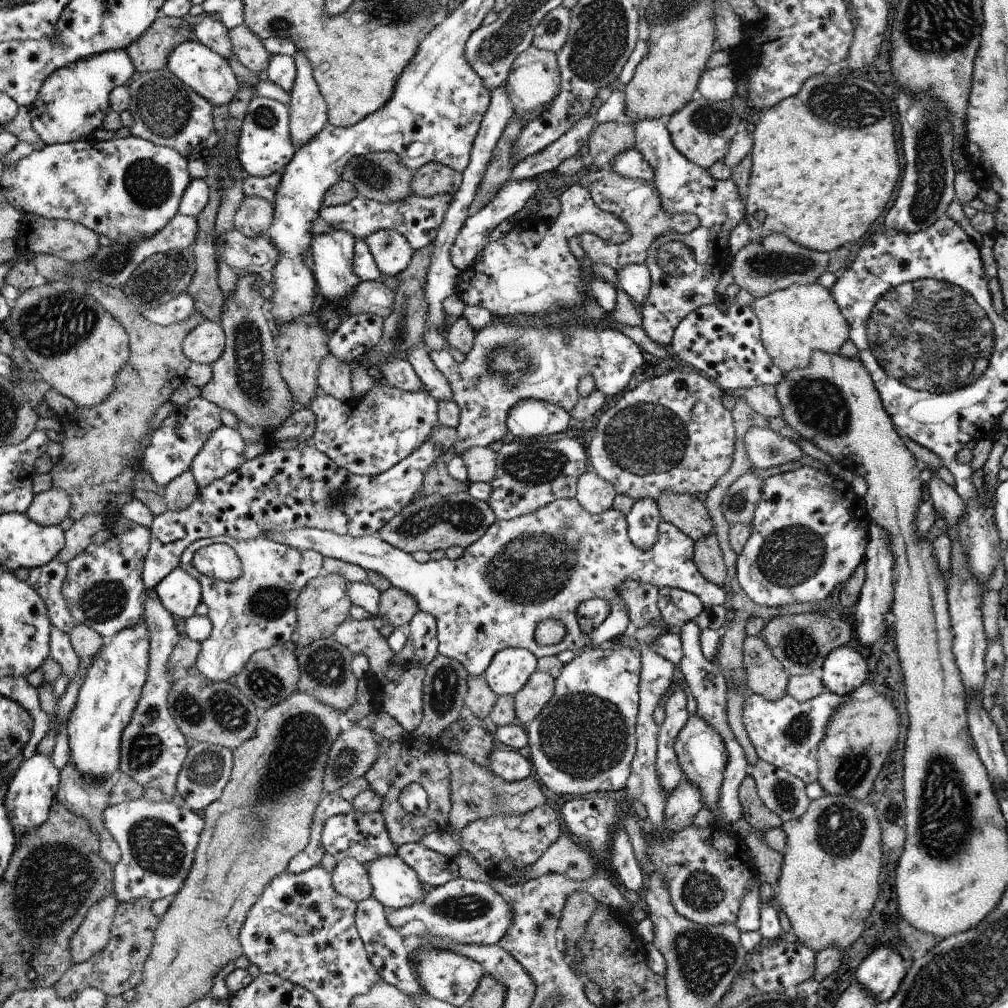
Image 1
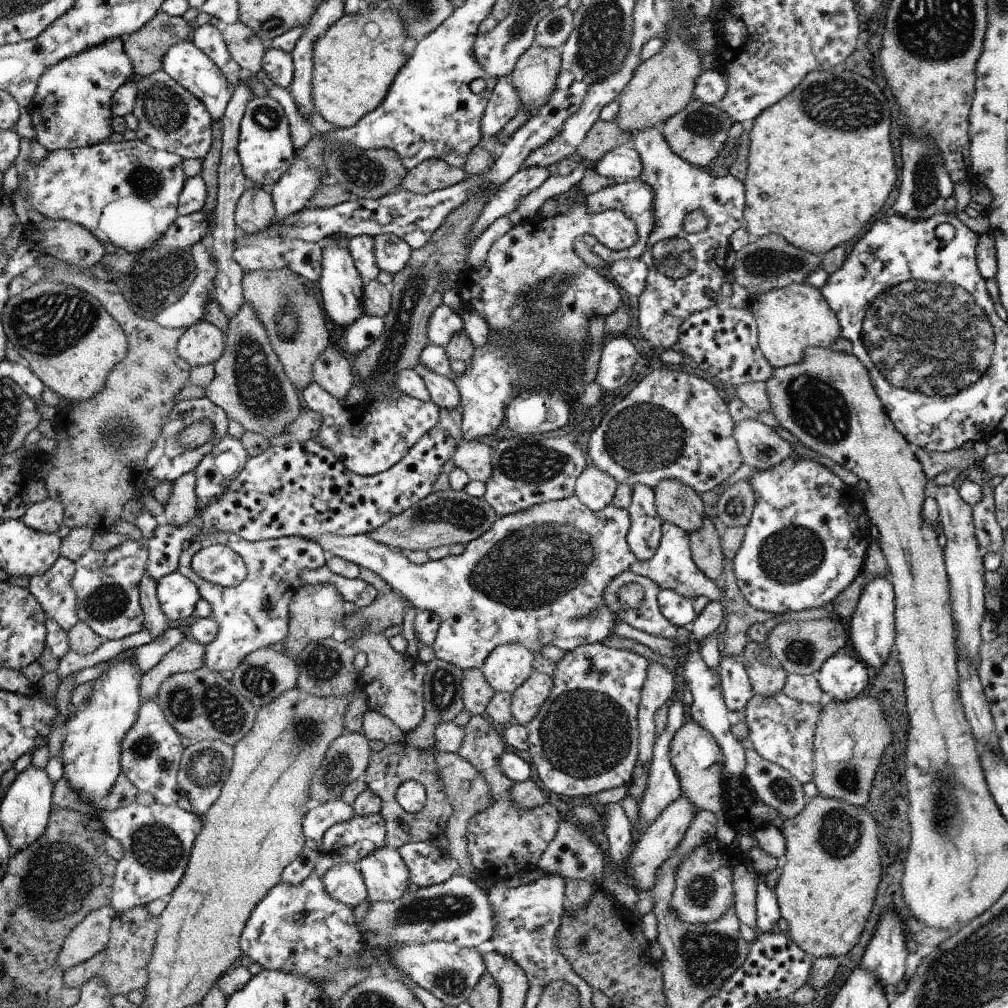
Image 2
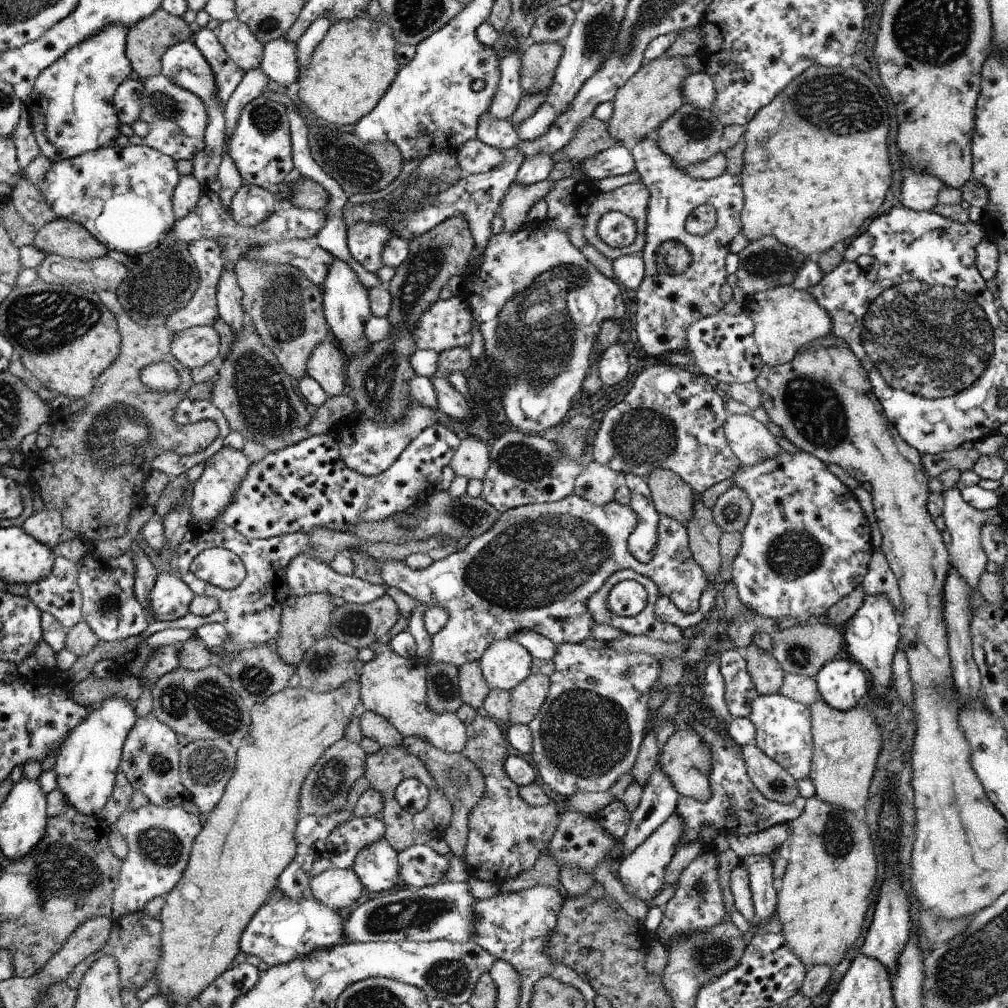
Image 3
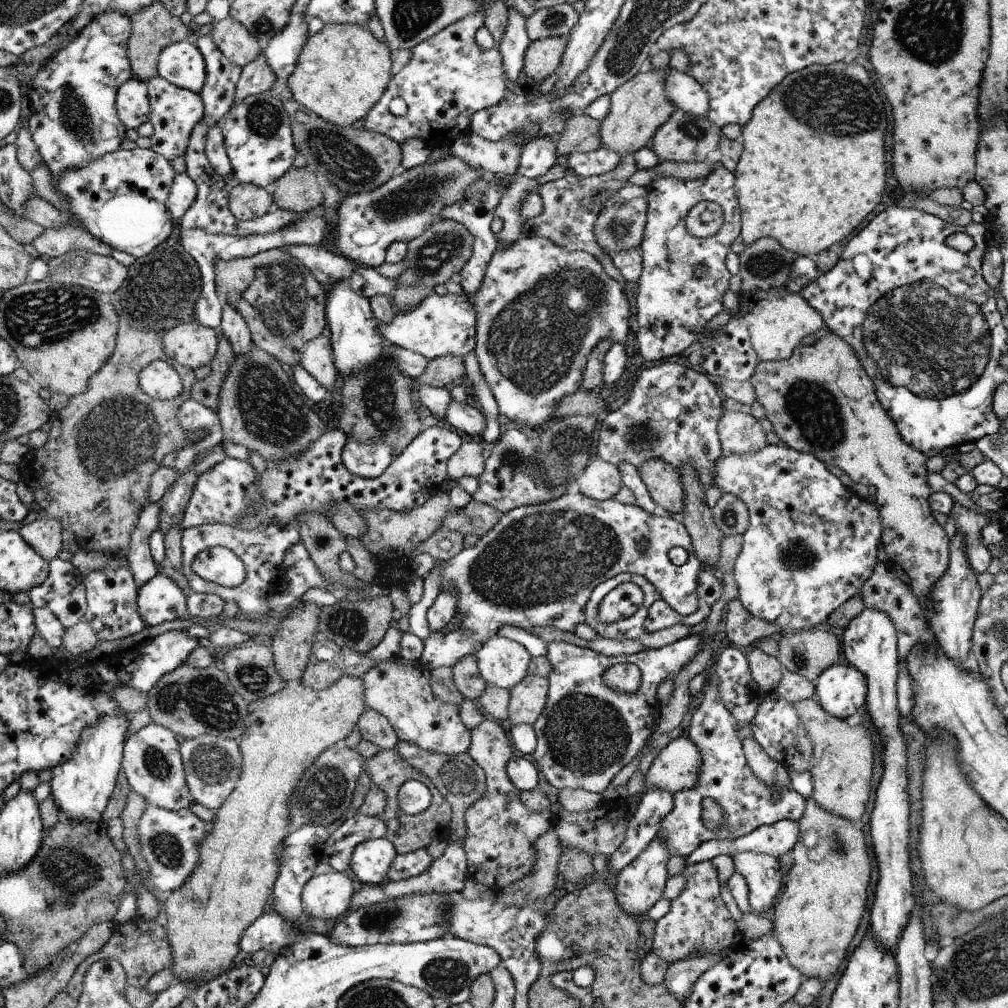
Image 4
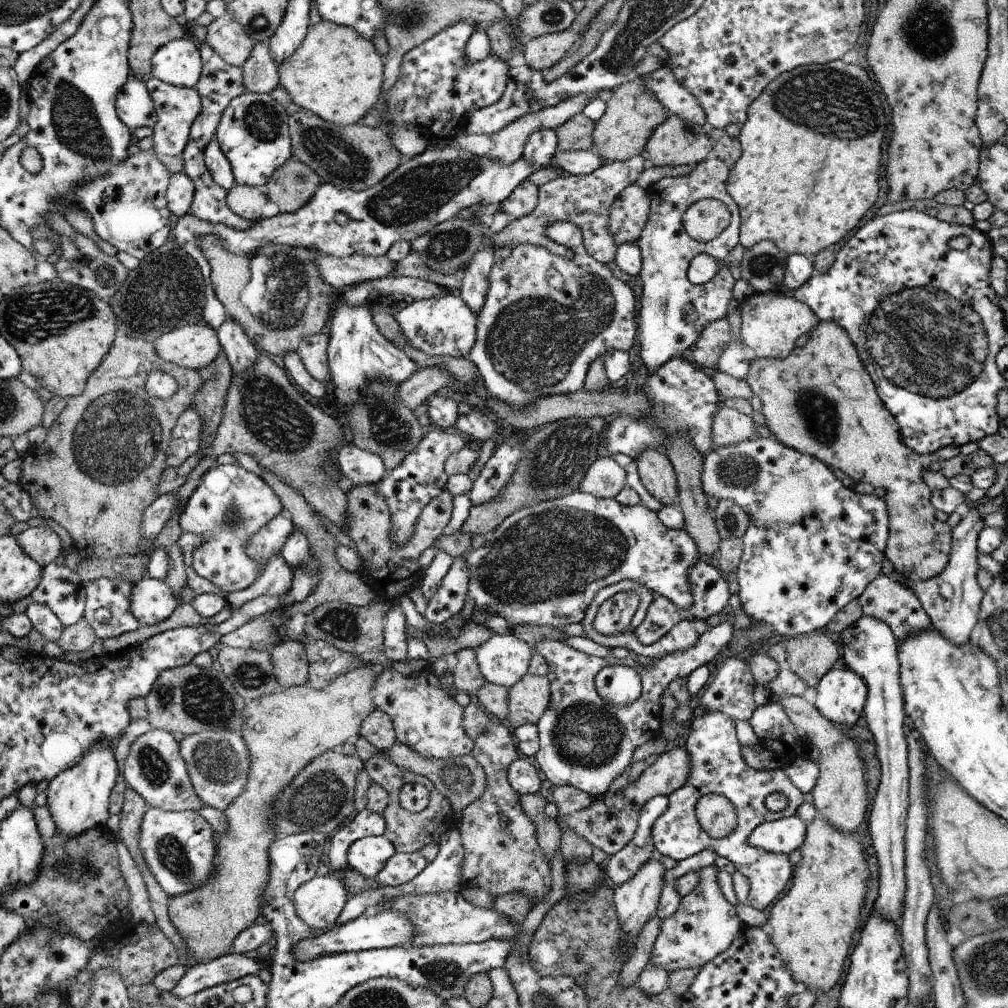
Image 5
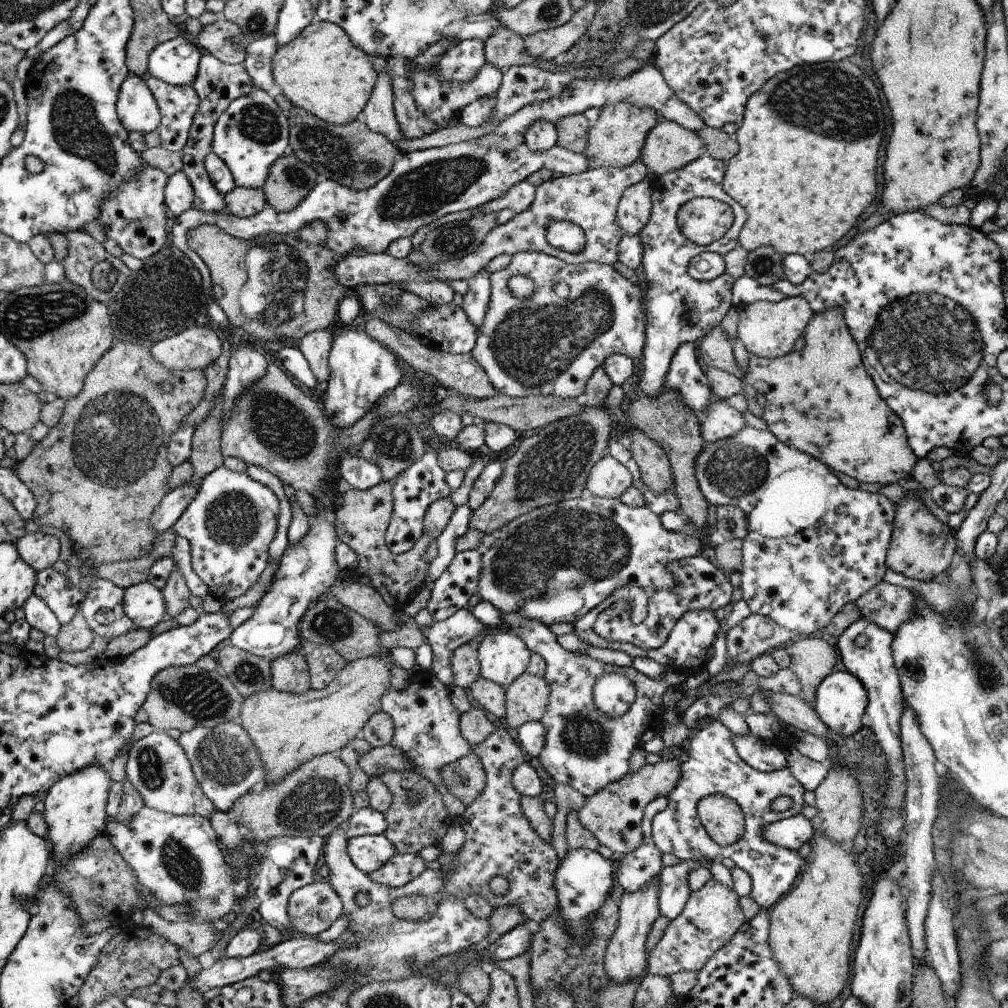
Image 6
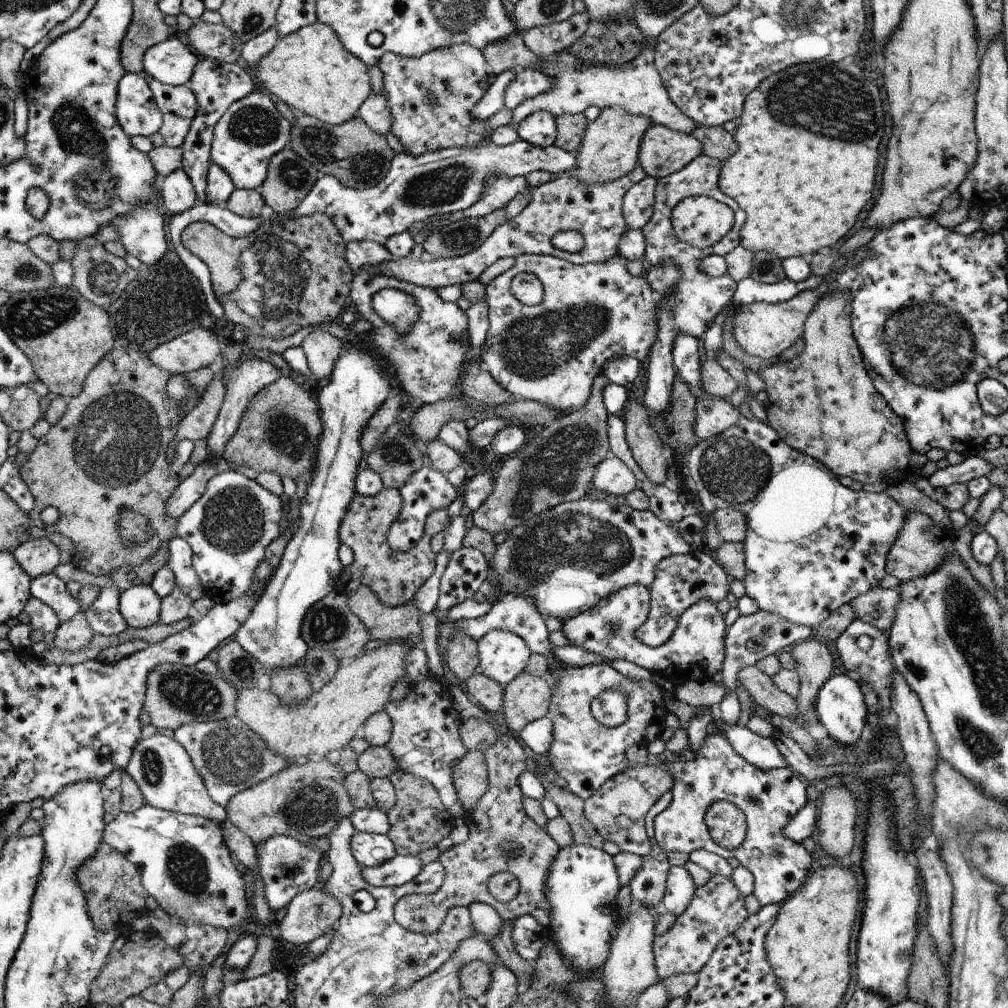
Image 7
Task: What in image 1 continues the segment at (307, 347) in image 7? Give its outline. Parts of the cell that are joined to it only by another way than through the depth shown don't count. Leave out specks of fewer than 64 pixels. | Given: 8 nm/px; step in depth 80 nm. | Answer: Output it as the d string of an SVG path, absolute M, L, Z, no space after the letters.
M329 353L320 364L319 390L344 403L349 402L354 392L349 364Z

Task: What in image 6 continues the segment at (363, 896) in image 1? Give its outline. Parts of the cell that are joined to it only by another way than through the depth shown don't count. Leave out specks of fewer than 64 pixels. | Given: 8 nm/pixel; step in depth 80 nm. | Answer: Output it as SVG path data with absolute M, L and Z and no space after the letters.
M317 878L313 884L296 890L290 896L287 912L294 934L315 938L337 922L343 914L343 903L338 894L334 892L328 878Z

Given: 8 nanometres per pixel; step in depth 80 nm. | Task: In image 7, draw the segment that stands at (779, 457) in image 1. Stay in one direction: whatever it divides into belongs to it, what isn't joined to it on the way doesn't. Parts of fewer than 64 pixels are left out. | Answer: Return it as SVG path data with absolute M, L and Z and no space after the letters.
M706 394L697 400L695 406L694 434L698 436L699 441L720 436L724 430L732 428L740 420L738 408L732 406L727 399L716 399Z

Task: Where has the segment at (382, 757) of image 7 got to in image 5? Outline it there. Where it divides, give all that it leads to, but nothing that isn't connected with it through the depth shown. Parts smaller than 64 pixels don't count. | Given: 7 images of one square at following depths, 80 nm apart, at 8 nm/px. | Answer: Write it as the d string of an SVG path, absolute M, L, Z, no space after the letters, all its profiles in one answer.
M401 743L394 744L394 746L385 753L392 758L392 762L397 766L407 769L413 774L428 778L438 792L451 804L456 823L459 822L464 808L473 804L486 790L487 779L485 771L471 755L444 759L423 758L422 754L410 748L410 746Z

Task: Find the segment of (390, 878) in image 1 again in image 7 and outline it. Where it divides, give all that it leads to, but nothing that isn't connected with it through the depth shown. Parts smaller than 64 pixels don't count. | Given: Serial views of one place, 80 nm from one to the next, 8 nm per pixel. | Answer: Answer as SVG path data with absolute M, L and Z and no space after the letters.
M355 832L351 839L351 852L362 869L376 868L397 855L387 835L366 832Z

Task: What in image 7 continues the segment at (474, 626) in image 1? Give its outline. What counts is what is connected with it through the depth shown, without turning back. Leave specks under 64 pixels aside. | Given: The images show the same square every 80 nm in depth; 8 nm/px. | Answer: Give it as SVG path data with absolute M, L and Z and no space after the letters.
M590 489L581 500L562 502L508 530L507 538L496 546L489 561L488 578L490 574L498 576L502 594L512 592L532 596L532 600L536 600L536 610L544 619L558 618L563 623L588 612L602 598L626 586L640 584L649 588L656 580L656 566L664 558L692 552L693 547L679 536L675 524L660 521L649 509L637 510L620 505L616 508L608 500L592 500L588 498L588 492Z

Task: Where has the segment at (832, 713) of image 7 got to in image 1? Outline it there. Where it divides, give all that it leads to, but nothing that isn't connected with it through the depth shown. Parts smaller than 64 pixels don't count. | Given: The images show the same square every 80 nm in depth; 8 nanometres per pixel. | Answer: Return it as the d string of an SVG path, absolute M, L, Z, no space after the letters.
M855 642L832 650L818 673L826 691L845 696L868 682L867 658Z

